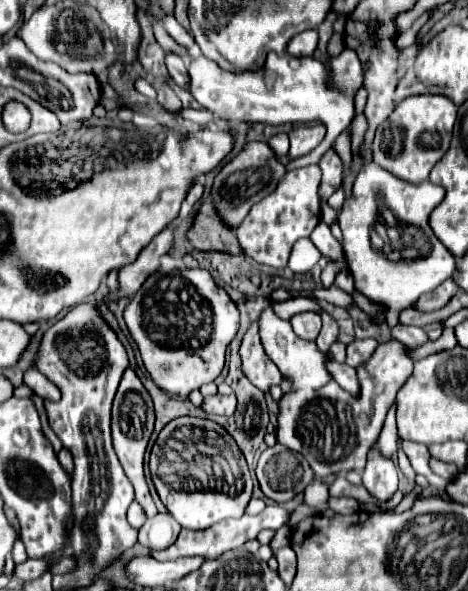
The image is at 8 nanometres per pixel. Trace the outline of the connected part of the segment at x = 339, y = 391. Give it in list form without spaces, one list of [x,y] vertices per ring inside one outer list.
[[[389,340],[379,344],[371,360],[357,368],[359,384],[361,384],[359,398],[353,398],[337,382],[329,382],[319,390],[295,390],[287,394],[277,386],[271,388],[273,400],[275,402],[281,400],[277,442],[293,452],[295,450],[301,452],[315,472],[313,482],[305,488],[303,502],[307,506],[313,506],[319,512],[327,510],[329,484],[321,480],[323,476],[343,470],[361,470],[365,466],[367,452],[373,448],[373,444],[379,438],[385,416],[395,402],[395,394],[403,386],[403,382],[411,376],[411,372],[413,372],[413,360],[409,358],[409,348],[403,342]]]

